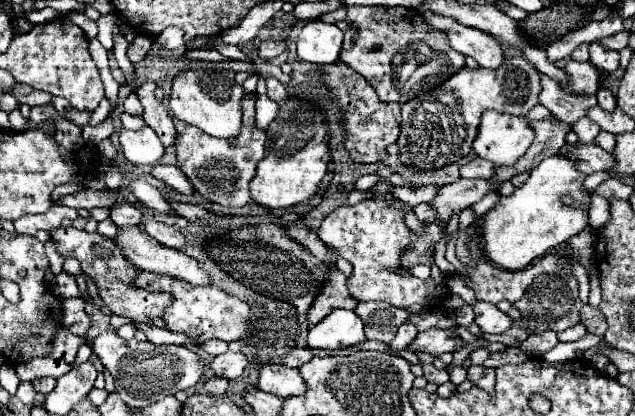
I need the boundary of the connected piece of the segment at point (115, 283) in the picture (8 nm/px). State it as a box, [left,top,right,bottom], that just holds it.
[49,226,171,324]

